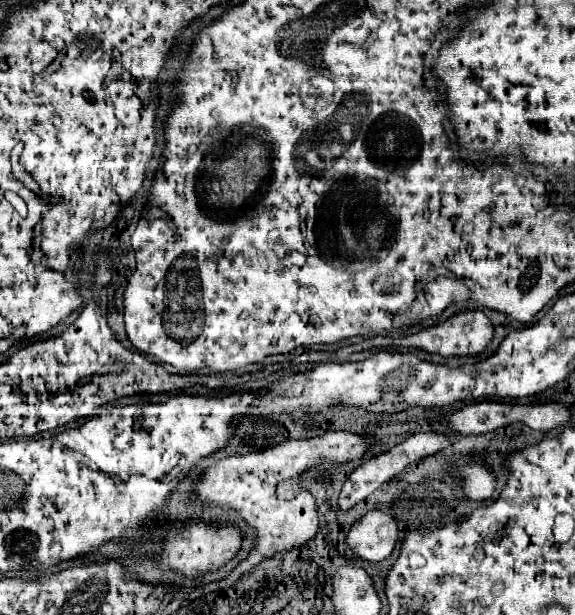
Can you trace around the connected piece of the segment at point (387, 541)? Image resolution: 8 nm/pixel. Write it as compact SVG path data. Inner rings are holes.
M372 511L364 515L358 523L352 525L348 533L348 545L350 549L372 563L384 561L392 555L394 545L398 541L398 525L396 521L382 513Z

